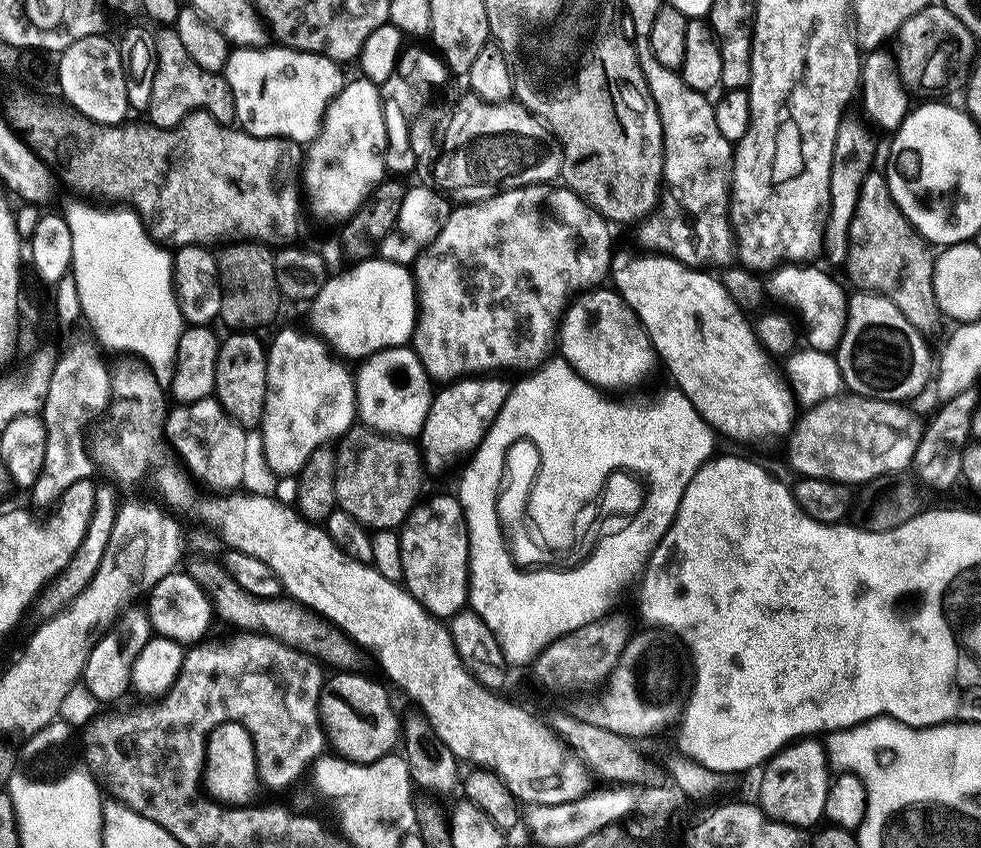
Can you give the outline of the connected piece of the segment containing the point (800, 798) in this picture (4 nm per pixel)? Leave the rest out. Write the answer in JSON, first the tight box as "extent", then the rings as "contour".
{"extent":[758,738,830,830],"contour":[[[802,738],[786,748],[781,748],[763,765],[758,803],[771,820],[793,824],[801,830],[808,830],[811,824],[824,820],[830,765],[825,745],[818,741],[816,738]]]}

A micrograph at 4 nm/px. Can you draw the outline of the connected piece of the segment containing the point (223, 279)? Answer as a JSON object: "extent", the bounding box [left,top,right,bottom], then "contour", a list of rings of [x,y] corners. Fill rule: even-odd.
{"extent":[218,242,282,330],"contour":[[[232,242],[224,247],[218,252],[221,288],[219,319],[225,320],[232,330],[261,330],[275,318],[282,305],[276,281],[277,257],[272,257],[273,249],[267,244]]]}

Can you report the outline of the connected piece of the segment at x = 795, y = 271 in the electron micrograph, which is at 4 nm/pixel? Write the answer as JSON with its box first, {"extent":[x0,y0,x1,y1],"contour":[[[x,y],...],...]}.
{"extent":[766,264,849,353],"contour":[[[785,264],[775,270],[769,271],[766,276],[766,292],[769,297],[772,296],[776,300],[781,300],[784,304],[789,304],[790,307],[793,308],[794,311],[797,312],[798,315],[800,315],[800,320],[802,323],[804,323],[804,334],[802,330],[802,336],[804,339],[804,336],[808,341],[806,341],[807,347],[813,348],[815,352],[831,352],[835,353],[836,348],[840,344],[840,339],[842,338],[842,334],[846,330],[846,318],[848,317],[848,297],[849,293],[847,291],[844,292],[844,288],[842,285],[839,284],[838,281],[835,280],[834,277],[831,276],[828,272],[823,272],[820,268],[812,268],[816,266],[805,266],[804,264]]]}

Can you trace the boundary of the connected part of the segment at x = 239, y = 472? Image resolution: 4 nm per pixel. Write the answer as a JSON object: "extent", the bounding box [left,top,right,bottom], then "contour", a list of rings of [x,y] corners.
{"extent":[164,398,249,490],"contour":[[[214,398],[176,404],[164,424],[167,441],[182,459],[183,465],[197,481],[209,484],[212,490],[236,490],[248,472],[249,433]]]}

